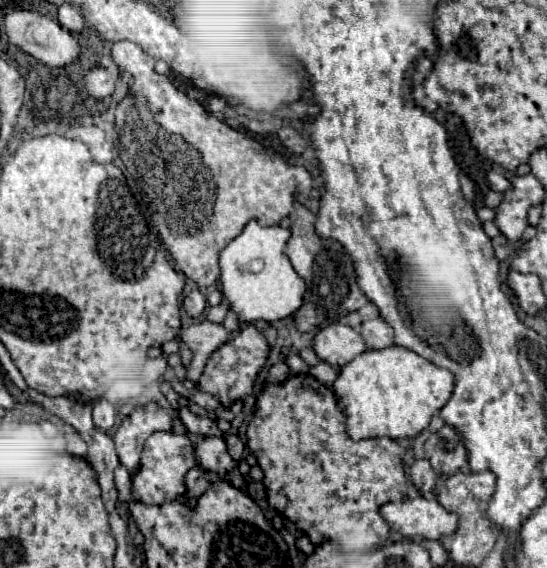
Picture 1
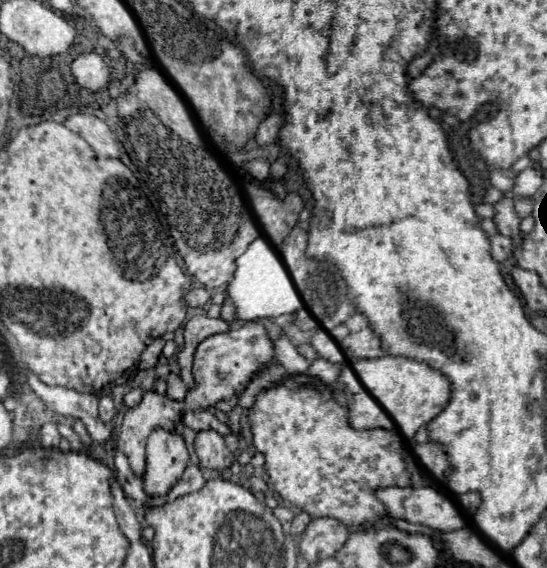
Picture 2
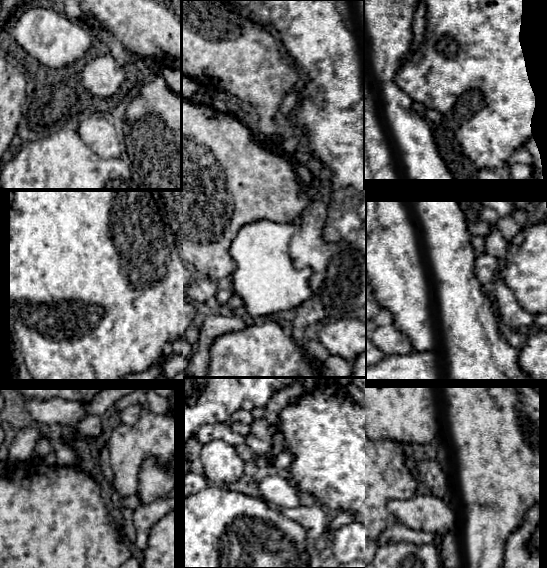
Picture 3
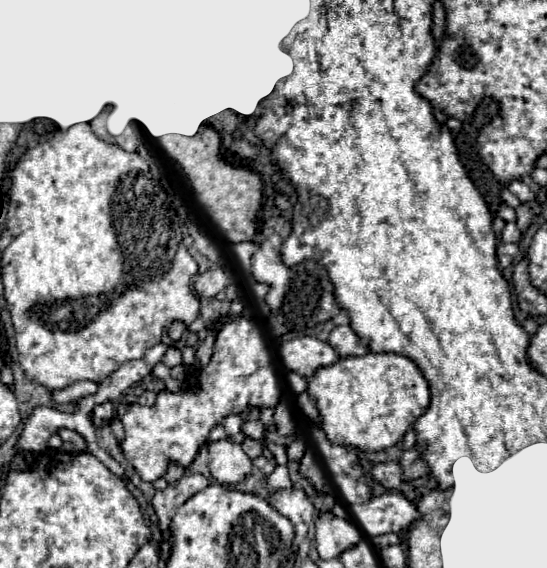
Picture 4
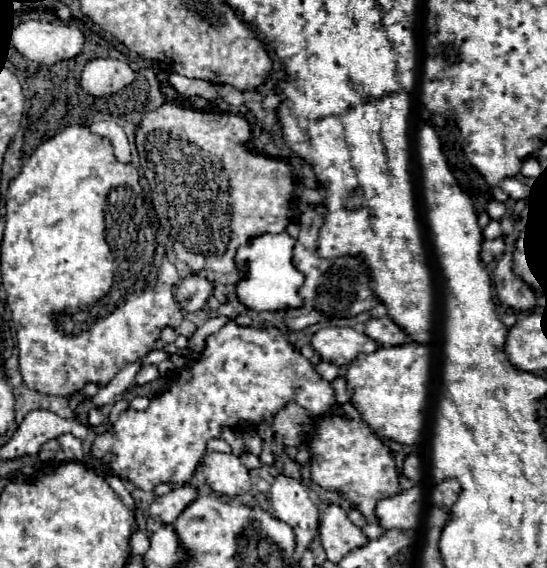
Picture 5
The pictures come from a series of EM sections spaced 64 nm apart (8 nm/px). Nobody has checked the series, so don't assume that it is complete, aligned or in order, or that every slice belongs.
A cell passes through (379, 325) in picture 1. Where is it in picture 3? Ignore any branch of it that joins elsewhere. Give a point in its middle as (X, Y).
(390, 340)

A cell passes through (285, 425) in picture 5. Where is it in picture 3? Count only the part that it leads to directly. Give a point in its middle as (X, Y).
(288, 395)

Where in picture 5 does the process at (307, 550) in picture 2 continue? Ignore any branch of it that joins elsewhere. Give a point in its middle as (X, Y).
(339, 536)

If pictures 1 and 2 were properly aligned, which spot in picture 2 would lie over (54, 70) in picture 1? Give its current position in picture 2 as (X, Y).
(47, 57)

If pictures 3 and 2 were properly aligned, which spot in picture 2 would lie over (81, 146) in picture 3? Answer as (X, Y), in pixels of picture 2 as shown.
(74, 139)

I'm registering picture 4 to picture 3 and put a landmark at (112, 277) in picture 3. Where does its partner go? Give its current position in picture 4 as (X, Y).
(111, 269)

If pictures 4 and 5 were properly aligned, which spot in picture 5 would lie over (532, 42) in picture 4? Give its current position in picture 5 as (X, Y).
(516, 39)

